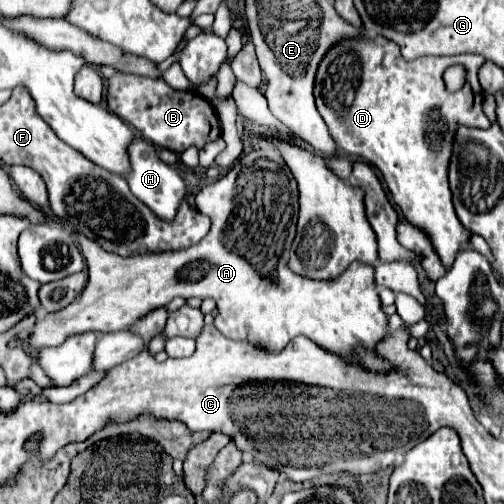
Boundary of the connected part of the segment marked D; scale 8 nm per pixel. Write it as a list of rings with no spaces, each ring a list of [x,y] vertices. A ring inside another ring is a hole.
[[[364,31],[360,37],[344,39],[330,47],[318,65],[314,81],[316,109],[328,125],[328,131],[336,141],[336,147],[350,155],[358,155],[380,169],[384,181],[388,183],[392,199],[412,225],[418,225],[428,233],[428,237],[432,237],[430,241],[434,241],[436,253],[440,253],[440,259],[444,261],[446,269],[452,265],[458,249],[462,249],[470,237],[470,231],[464,229],[464,225],[460,225],[454,213],[452,195],[448,187],[448,163],[452,157],[456,129],[460,125],[478,129],[488,129],[492,125],[488,117],[484,117],[484,93],[476,77],[482,63],[484,59],[472,53],[448,57],[424,55],[414,61],[406,61],[400,55],[400,49],[396,49],[396,43],[388,41],[386,37],[368,37],[368,33]],[[452,65],[462,65],[466,69],[466,83],[462,89],[454,93],[446,89],[442,79],[444,71]]]

